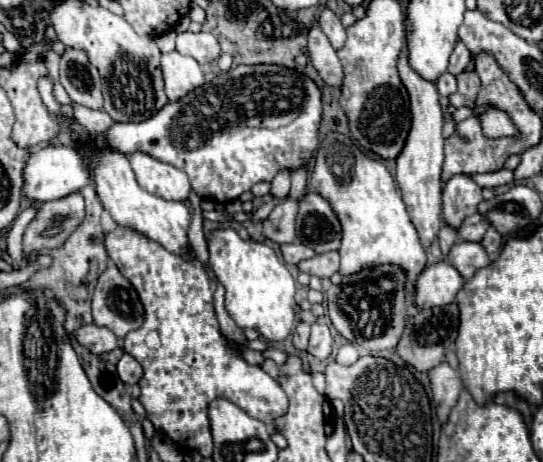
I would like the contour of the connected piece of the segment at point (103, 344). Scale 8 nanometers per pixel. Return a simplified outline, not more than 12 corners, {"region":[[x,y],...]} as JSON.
{"region":[[94,323],[74,331],[94,355],[120,347],[118,337]]}

